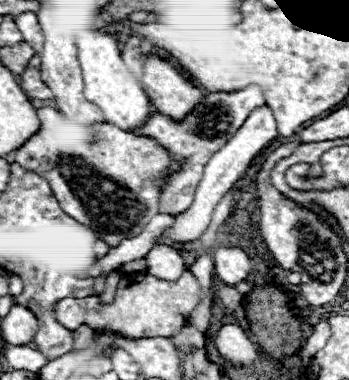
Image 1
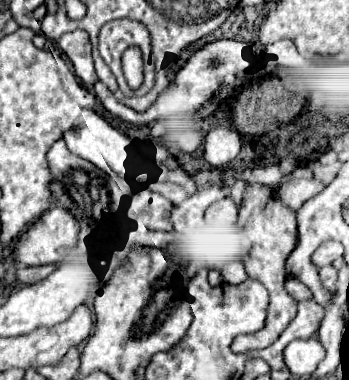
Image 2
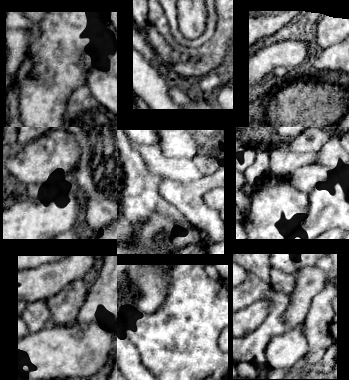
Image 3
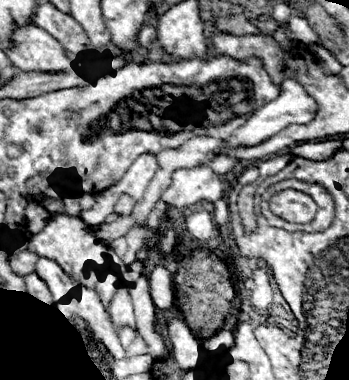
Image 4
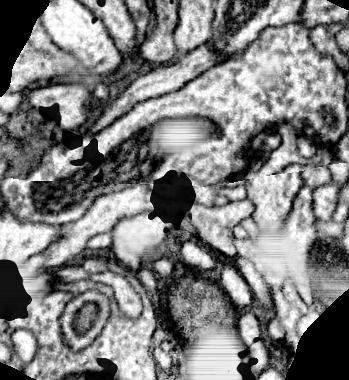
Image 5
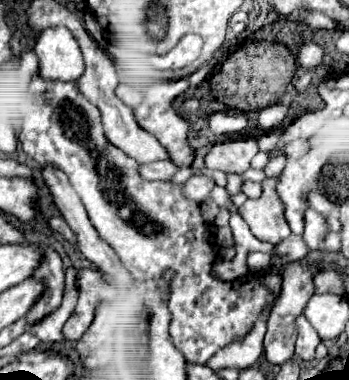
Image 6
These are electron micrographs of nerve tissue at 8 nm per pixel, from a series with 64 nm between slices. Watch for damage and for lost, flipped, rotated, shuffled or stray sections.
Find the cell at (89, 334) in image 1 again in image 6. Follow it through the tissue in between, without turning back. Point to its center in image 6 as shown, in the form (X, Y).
(294, 249)

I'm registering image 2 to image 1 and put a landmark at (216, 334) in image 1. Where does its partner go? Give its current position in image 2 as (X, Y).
(294, 157)

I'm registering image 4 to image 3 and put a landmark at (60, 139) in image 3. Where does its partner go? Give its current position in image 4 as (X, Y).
(198, 63)

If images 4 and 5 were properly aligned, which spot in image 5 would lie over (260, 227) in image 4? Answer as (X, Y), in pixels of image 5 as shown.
(122, 309)

